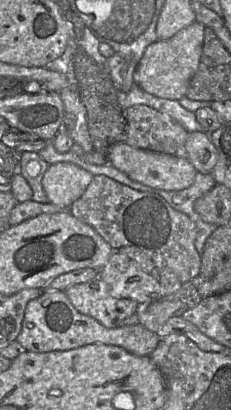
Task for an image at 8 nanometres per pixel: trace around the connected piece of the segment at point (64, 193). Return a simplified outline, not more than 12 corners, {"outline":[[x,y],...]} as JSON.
{"outline":[[68,162],[49,165],[49,203],[68,209],[93,175]]}

